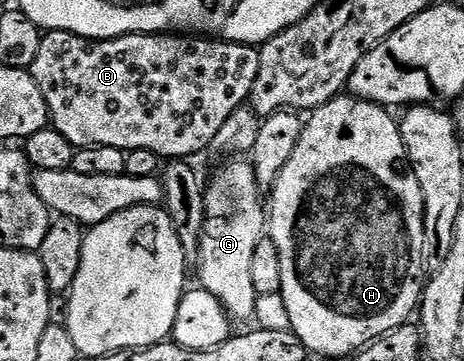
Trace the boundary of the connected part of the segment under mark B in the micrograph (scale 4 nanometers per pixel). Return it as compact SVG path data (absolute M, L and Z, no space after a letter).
M50 31L42 34L39 54L35 56L31 74L35 85L39 85L39 93L43 93L43 101L49 110L49 122L53 130L63 133L67 141L71 141L74 149L83 147L114 147L123 152L133 150L150 150L165 161L185 161L188 155L197 155L201 150L212 148L215 133L223 129L227 117L235 113L235 109L246 106L249 94L253 92L255 77L259 77L260 50L248 43L226 43L216 37L186 37L181 33L158 33L156 35L121 35L118 39L102 39L90 41L82 35L70 31Z

